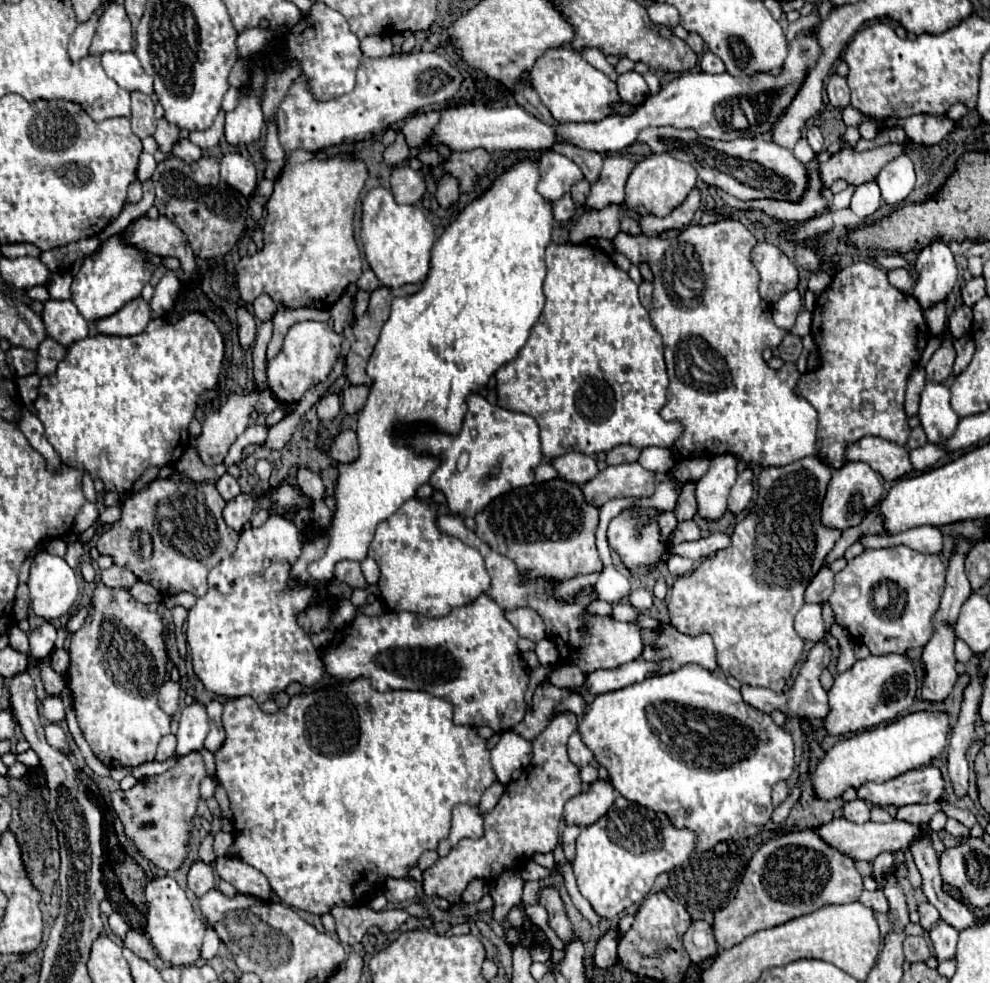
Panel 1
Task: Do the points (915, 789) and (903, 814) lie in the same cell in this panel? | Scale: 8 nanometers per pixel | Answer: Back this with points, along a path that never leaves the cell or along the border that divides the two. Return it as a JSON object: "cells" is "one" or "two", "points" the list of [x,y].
{"cells":"two","points":[[898,809],[902,808],[902,806],[907,806],[910,804],[929,804],[932,802],[940,801]]}

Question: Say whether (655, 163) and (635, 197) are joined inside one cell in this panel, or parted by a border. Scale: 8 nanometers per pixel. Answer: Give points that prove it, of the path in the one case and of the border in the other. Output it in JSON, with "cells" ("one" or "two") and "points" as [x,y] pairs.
{"cells":"one","points":[[637,176]]}

